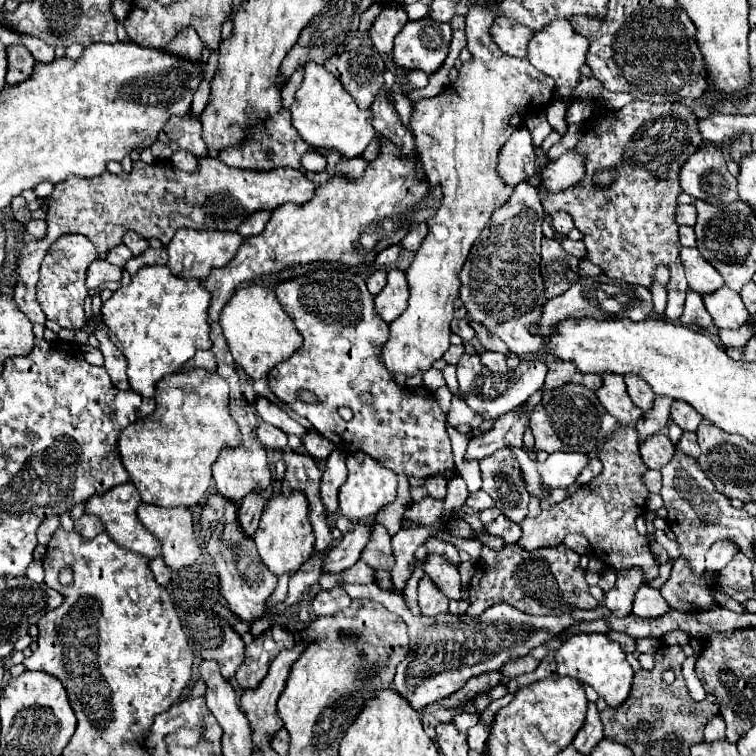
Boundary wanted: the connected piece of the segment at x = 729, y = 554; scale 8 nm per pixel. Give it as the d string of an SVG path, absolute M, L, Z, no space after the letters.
M729 541L715 543L705 557L706 571L717 572L723 569L723 565L727 565L735 553L737 553L737 547L734 543Z

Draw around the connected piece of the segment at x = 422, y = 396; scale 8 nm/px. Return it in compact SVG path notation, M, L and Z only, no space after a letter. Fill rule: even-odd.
M315 271L305 277L297 277L293 281L281 283L277 289L277 299L281 301L283 309L293 317L295 327L303 335L303 347L295 351L295 355L279 365L275 365L267 377L271 391L295 413L305 417L323 437L327 437L339 451L351 453L351 451L363 451L371 455L373 459L379 459L387 469L395 473L415 475L415 477L431 477L443 469L453 469L453 453L451 453L451 441L445 429L445 415L439 409L437 401L433 399L433 393L415 389L415 391L403 391L395 379L385 371L383 365L379 365L379 351L383 343L389 337L389 325L379 319L375 307L373 307L373 295L367 291L365 281L359 275L353 273L341 273L341 271ZM299 389L309 389L317 395L319 405L303 403L297 397ZM371 391L375 395L373 405L361 403L359 393ZM341 405L347 405L353 409L353 419L345 421L337 413Z

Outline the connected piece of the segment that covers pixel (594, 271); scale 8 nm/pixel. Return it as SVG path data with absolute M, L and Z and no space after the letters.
M587 259L579 261L579 275L581 277L597 277L601 273L603 273L603 269L597 267L597 265L593 265L591 261L587 261Z

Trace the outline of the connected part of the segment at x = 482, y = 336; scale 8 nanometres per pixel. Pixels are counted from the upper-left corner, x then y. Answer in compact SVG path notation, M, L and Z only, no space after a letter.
M469 321L469 325L475 329L475 337L477 337L477 341L479 341L487 351L497 351L497 353L509 355L509 347L507 347L499 337L491 335L491 333L489 333L483 325L479 325L479 323L471 323L471 321Z

